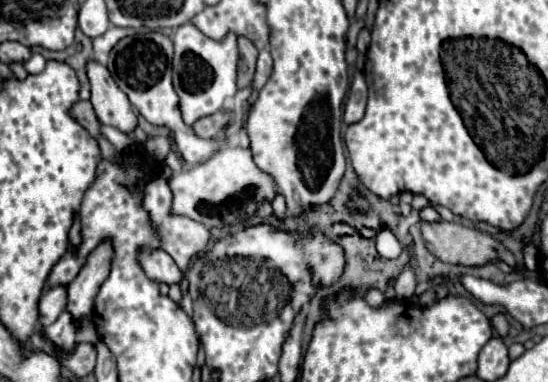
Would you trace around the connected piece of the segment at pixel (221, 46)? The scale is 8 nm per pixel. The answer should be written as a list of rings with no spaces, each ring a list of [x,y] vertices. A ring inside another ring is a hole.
[[[192,23],[180,25],[174,35],[174,59],[172,59],[172,79],[174,89],[180,97],[180,111],[186,125],[192,125],[200,117],[212,115],[222,109],[228,97],[236,95],[236,63],[238,63],[238,45],[236,35],[228,33],[220,41],[204,37]]]

